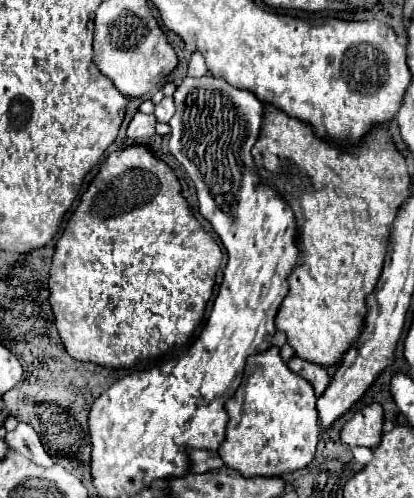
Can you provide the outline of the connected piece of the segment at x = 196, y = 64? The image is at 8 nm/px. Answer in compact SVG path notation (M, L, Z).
M196 51L194 55L192 55L192 59L190 59L190 67L188 67L188 75L190 77L202 77L202 75L206 75L208 73L208 69L206 69L206 63L204 63L204 57Z

